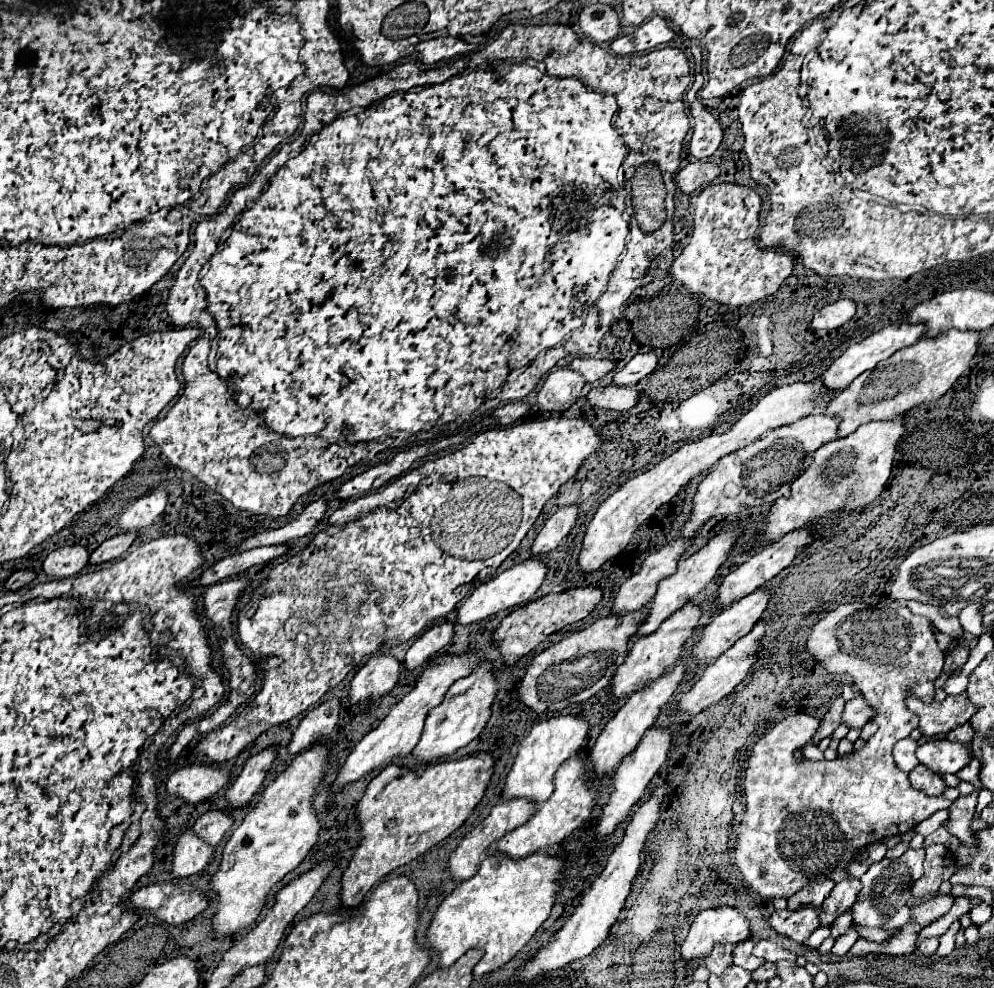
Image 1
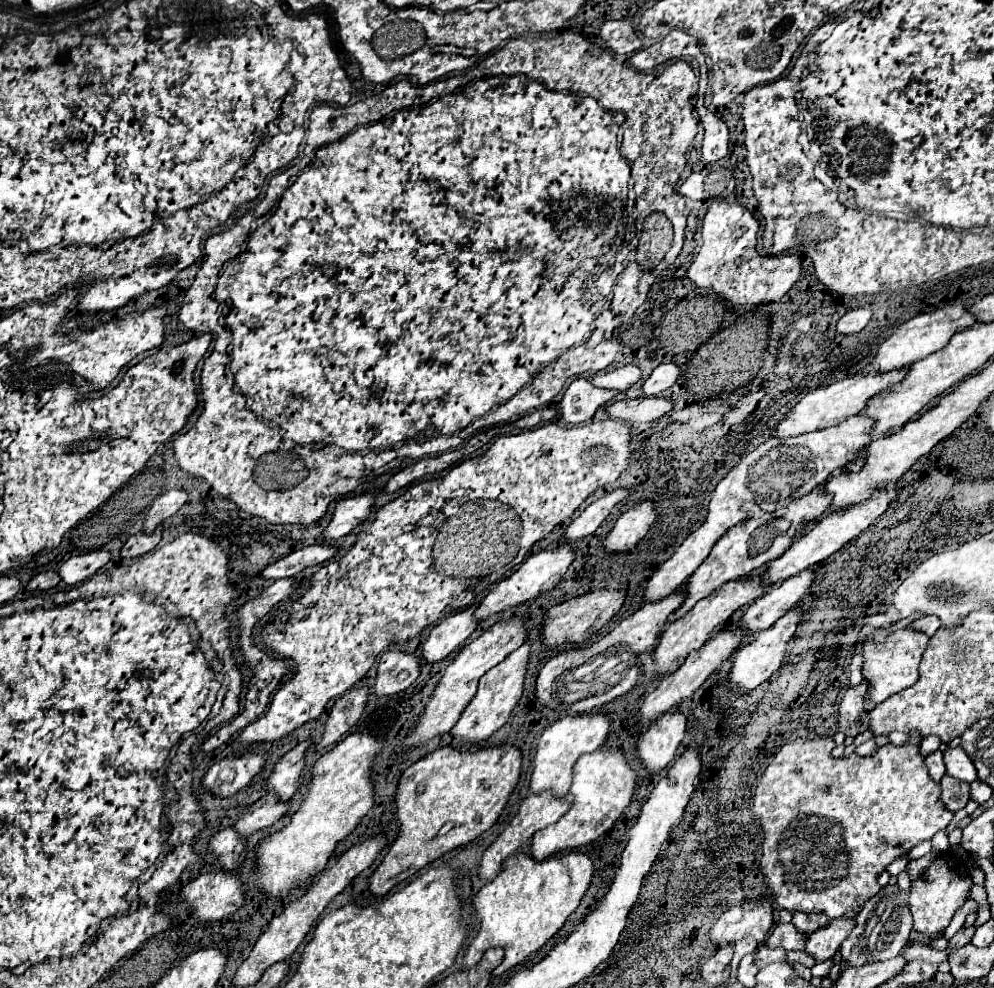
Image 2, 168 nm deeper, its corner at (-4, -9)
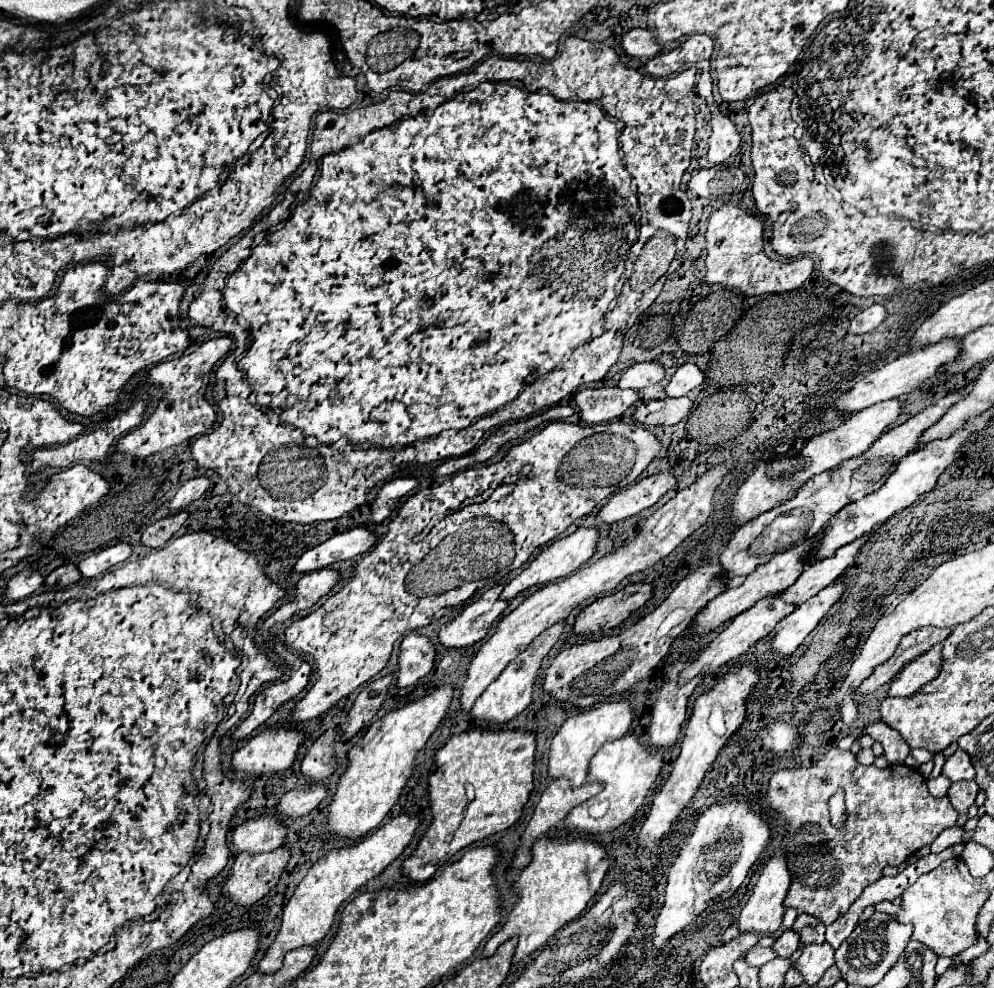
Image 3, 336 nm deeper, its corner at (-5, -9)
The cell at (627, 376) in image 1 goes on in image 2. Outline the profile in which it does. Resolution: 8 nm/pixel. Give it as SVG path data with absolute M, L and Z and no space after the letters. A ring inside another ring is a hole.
M668 362L668 364L658 366L650 374L650 378L644 382L642 390L644 390L646 396L660 396L668 388L672 388L678 382L678 378L680 378L680 368L676 364L672 364L672 362Z

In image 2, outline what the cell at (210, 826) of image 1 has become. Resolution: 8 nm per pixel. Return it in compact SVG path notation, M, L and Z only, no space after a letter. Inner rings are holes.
M266 794L264 798L260 798L256 804L252 804L242 820L236 824L236 830L242 834L242 836L248 836L248 834L254 834L256 830L260 828L266 828L266 826L272 826L276 824L282 816L288 814L288 804L286 802L280 802L280 798L276 794Z

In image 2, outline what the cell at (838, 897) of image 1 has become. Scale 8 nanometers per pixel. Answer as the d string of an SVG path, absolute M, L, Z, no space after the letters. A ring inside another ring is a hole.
M842 918L830 920L826 928L820 928L814 934L810 934L804 952L812 956L816 964L834 958L840 944L848 938L848 930L852 930L852 926L854 926L854 920L842 920Z

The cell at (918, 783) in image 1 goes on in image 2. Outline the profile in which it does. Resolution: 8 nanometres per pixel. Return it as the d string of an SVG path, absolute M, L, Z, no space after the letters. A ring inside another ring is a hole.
M946 774L942 778L940 786L942 786L940 800L946 804L946 808L950 812L958 812L960 808L964 808L968 804L968 800L970 800L970 784L968 782L960 782L960 780Z

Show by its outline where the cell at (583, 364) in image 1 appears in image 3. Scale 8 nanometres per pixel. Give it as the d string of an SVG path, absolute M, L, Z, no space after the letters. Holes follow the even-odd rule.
M641 362L641 364L633 364L617 382L619 388L633 388L633 390L641 390L649 384L655 384L659 380L663 380L665 370L661 364L657 362Z

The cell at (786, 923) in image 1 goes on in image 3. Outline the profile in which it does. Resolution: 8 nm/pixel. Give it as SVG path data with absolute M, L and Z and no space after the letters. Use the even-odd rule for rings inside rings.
M785 930L777 940L775 940L775 954L781 958L789 958L797 948L801 946L801 938L795 930Z

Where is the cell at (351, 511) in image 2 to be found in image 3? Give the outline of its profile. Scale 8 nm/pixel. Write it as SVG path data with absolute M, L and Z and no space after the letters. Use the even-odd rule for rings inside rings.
M395 478L391 482L385 482L371 504L371 522L381 524L397 508L399 500L407 496L415 486L417 480L413 478Z

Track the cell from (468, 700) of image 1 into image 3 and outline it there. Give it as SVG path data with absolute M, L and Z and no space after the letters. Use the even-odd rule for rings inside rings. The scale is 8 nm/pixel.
M563 620L557 622L555 626L551 626L549 630L541 632L527 650L523 650L513 662L509 662L509 666L499 674L499 678L495 682L489 684L489 688L477 698L477 702L471 708L471 716L473 718L481 718L483 722L491 722L491 724L507 724L509 720L513 720L517 714L521 714L529 704L531 704L531 692L533 692L533 682L537 676L537 670L541 666L541 658L551 650L551 646L557 642L557 638L563 632Z

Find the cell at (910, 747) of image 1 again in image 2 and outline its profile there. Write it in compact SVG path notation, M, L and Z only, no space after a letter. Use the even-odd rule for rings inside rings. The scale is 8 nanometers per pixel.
M940 750L932 752L930 756L924 758L924 762L926 762L926 766L928 766L930 778L932 778L934 782L940 782L942 776L946 774L946 768L944 768L944 762L942 762L942 752L940 752Z

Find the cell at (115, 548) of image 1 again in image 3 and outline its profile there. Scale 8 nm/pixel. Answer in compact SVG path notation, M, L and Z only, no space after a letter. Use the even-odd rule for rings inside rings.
M179 512L179 514L167 516L167 518L151 524L141 534L141 546L147 546L147 548L159 548L159 546L163 546L183 526L185 520L187 520L187 512Z

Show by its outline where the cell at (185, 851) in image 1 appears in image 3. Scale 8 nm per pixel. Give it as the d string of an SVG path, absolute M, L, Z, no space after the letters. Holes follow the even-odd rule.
M277 818L247 820L233 830L233 846L237 852L271 852L285 840L285 826Z

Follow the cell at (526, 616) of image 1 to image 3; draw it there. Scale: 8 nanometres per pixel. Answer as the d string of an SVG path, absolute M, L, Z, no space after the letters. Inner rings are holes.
M627 584L619 592L597 598L577 614L573 632L595 634L601 630L615 628L633 610L641 608L651 598L651 594L653 594L653 588L649 584Z

